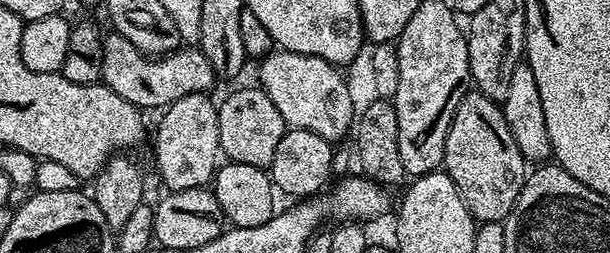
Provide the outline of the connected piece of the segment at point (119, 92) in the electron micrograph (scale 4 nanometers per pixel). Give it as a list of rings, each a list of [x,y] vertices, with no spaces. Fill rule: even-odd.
[[[109,32],[101,40],[101,82],[109,86],[115,96],[123,96],[123,100],[132,106],[168,108],[180,97],[212,91],[215,75],[207,56],[200,49],[178,48],[169,54],[153,57],[139,52],[127,36]]]

